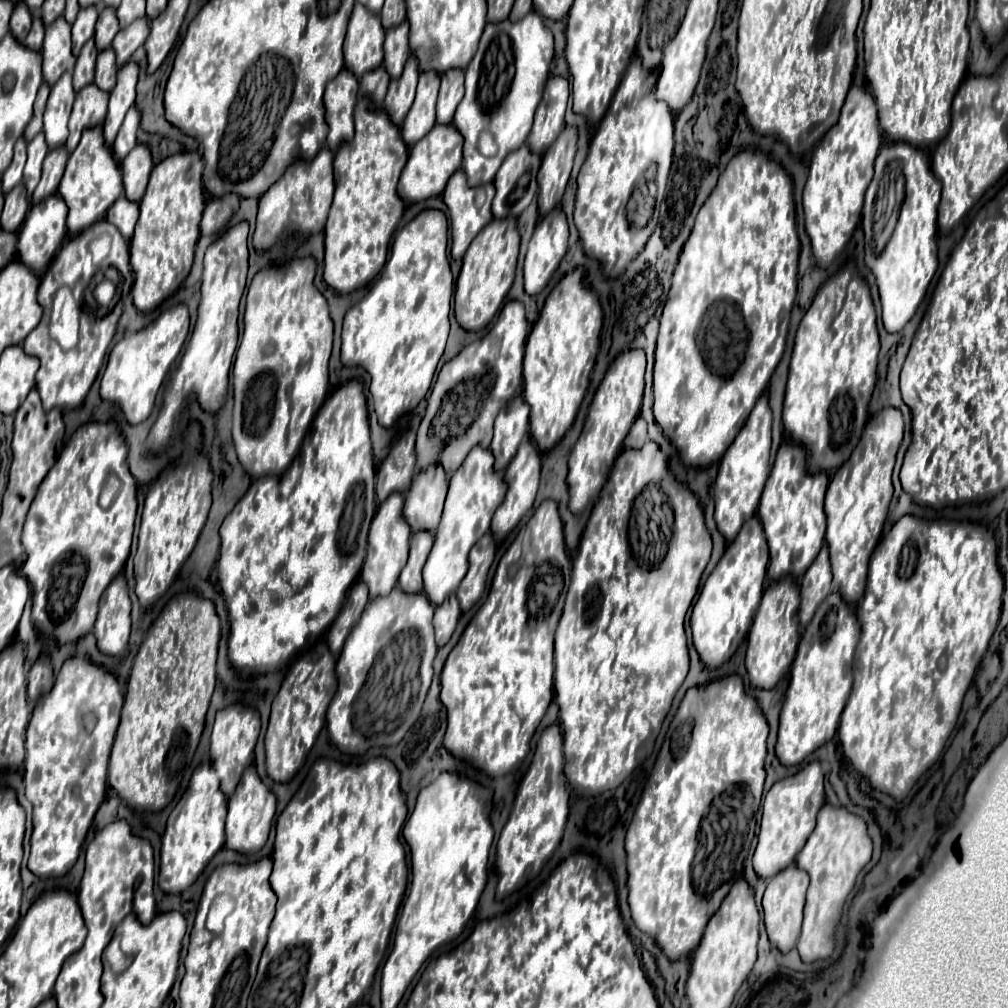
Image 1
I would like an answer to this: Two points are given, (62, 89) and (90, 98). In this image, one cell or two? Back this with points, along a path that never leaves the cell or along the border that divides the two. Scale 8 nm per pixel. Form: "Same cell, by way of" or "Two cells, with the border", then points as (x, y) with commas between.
Two cells, with the border (64, 146), (64, 144), (67, 142), (70, 133), (70, 131), (68, 130), (68, 122), (75, 102), (76, 92)

